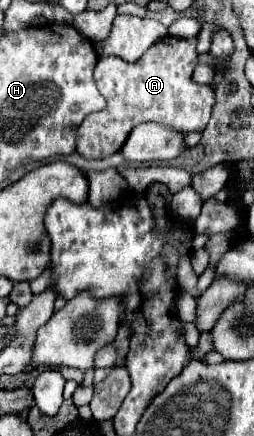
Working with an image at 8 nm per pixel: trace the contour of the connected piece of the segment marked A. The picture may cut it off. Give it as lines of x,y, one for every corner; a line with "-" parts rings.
164,37
136,63
126,63
120,57
100,57
96,65
96,85
108,105
100,113
92,113
84,119
78,129
76,151
86,159
106,159
120,151
130,131
140,123
160,123
184,133
204,131
212,113
214,91
210,85
192,81
198,57
196,43
198,39

